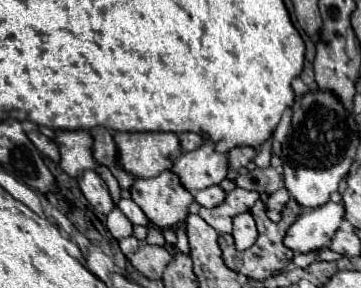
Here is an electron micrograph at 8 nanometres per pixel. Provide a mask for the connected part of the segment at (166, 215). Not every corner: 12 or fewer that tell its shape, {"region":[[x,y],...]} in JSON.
{"region":[[178,175],[134,179],[132,199],[160,229],[184,223],[194,195]]}

